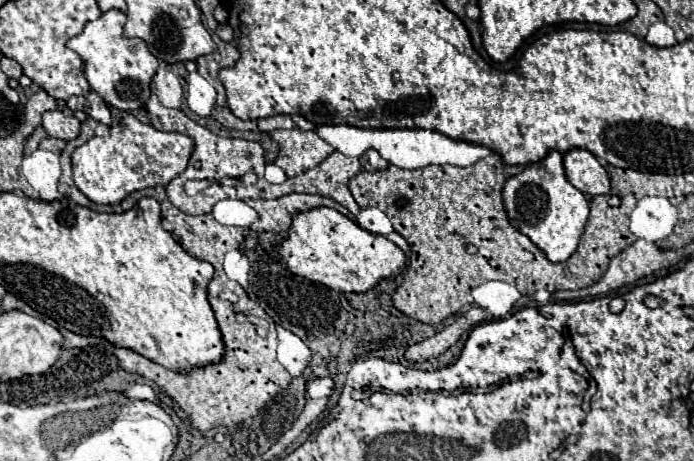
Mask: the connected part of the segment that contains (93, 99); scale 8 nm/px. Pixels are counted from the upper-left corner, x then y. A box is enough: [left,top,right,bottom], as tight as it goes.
[85,91,111,125]

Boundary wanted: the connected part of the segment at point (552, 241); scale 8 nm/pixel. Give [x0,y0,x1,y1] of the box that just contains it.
[503,151,589,263]

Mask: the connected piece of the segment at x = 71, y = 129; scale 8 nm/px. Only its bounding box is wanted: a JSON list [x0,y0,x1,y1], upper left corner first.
[43,109,79,141]

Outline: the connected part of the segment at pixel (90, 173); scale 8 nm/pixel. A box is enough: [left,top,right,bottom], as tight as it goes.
[73,113,195,205]

